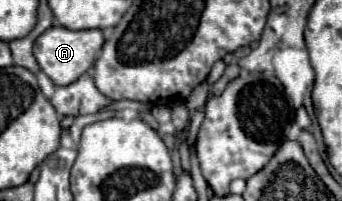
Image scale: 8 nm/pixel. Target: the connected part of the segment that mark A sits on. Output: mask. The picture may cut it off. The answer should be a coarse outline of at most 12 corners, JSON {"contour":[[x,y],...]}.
{"contour":[[49,27],[35,41],[39,67],[55,85],[95,63],[101,29]]}

